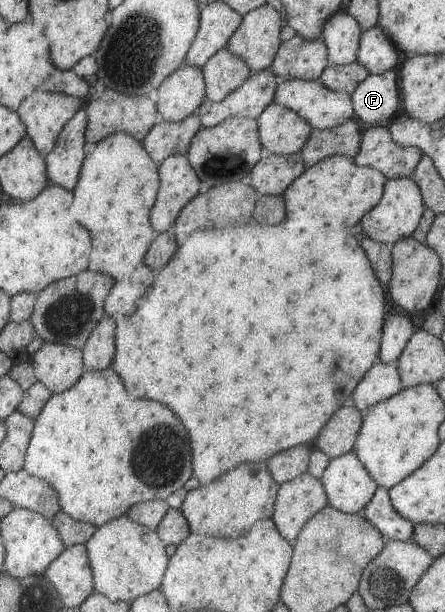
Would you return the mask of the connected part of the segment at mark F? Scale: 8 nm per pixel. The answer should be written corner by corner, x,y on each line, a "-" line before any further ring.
394,70
366,76
349,95
354,118
375,126
394,116
400,102
396,78

